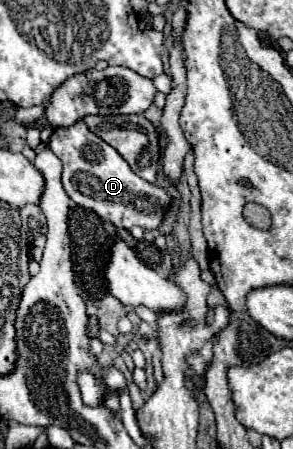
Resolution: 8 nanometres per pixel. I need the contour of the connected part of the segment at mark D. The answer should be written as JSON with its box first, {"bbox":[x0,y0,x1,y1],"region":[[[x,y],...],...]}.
{"bbox":[50,121,172,231],"region":[[[84,121],[54,129],[50,149],[64,165],[62,185],[74,203],[94,211],[104,221],[110,221],[114,227],[122,227],[126,231],[130,231],[134,225],[142,227],[144,231],[156,231],[162,225],[172,203],[170,193],[138,177],[114,147],[88,131]]]}

